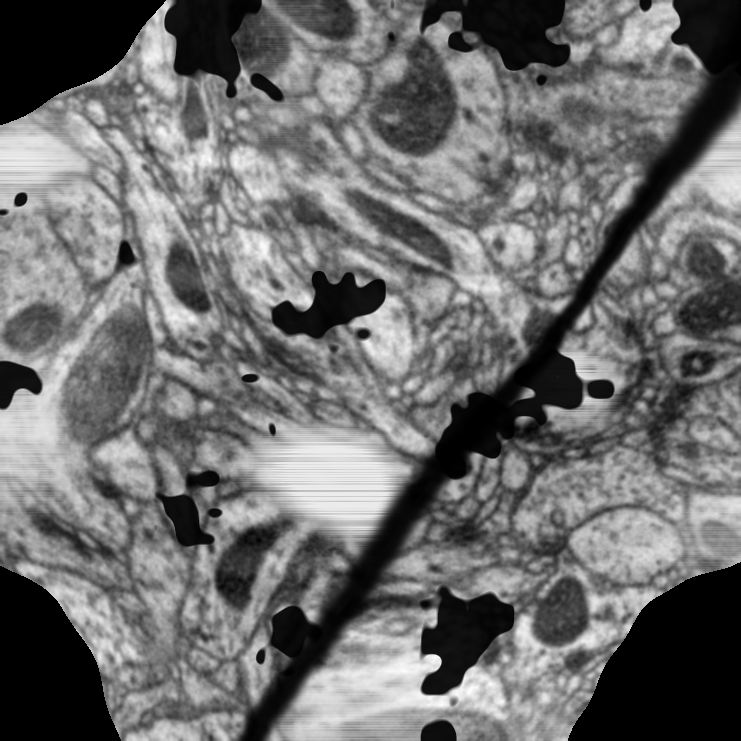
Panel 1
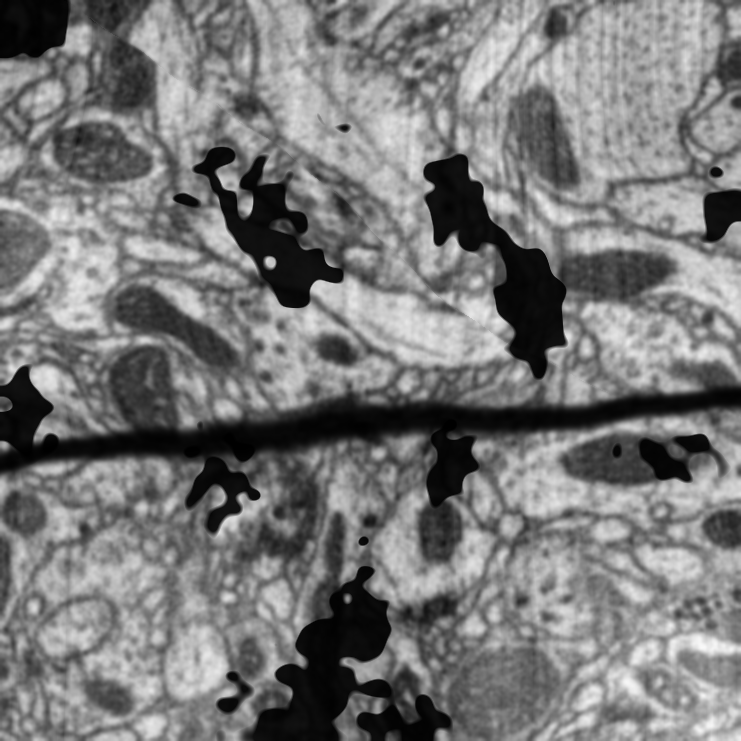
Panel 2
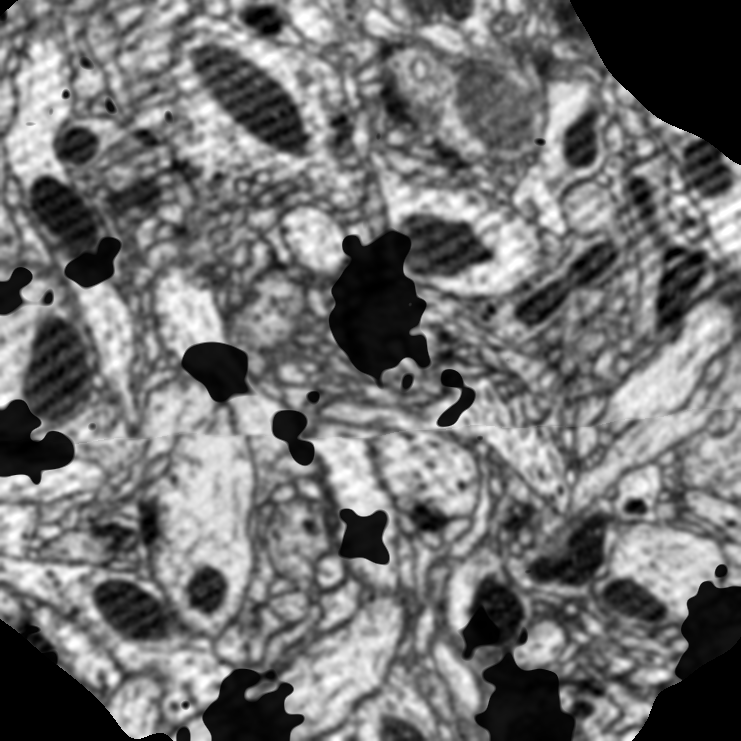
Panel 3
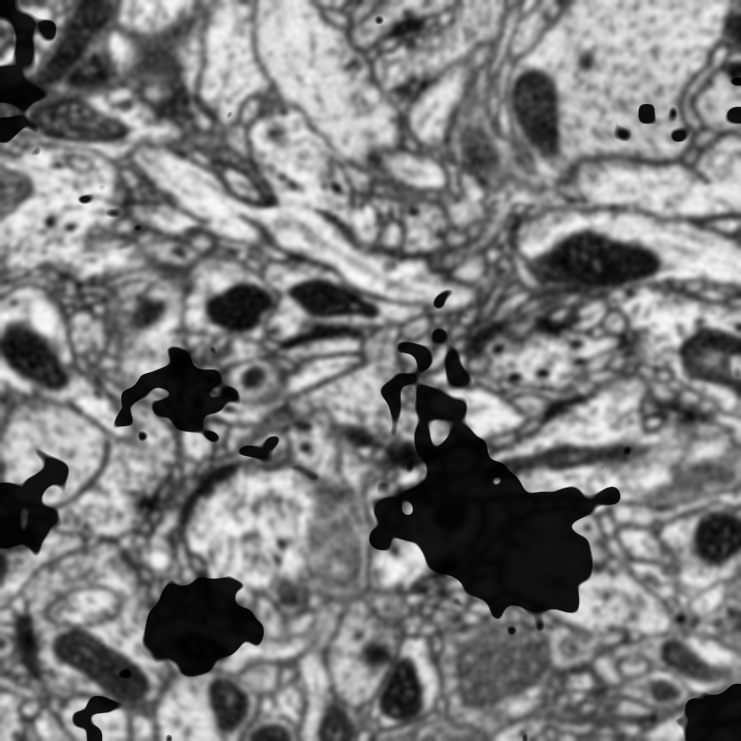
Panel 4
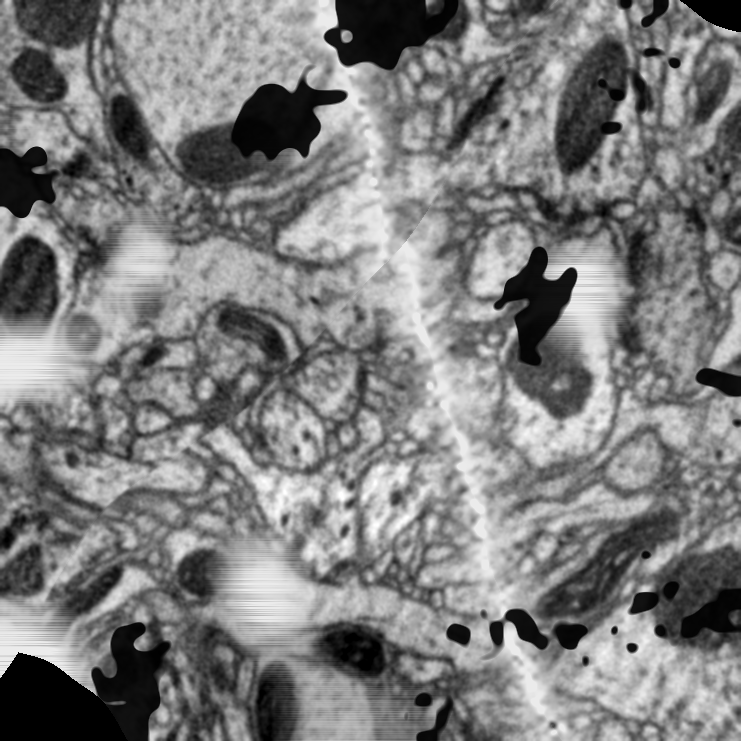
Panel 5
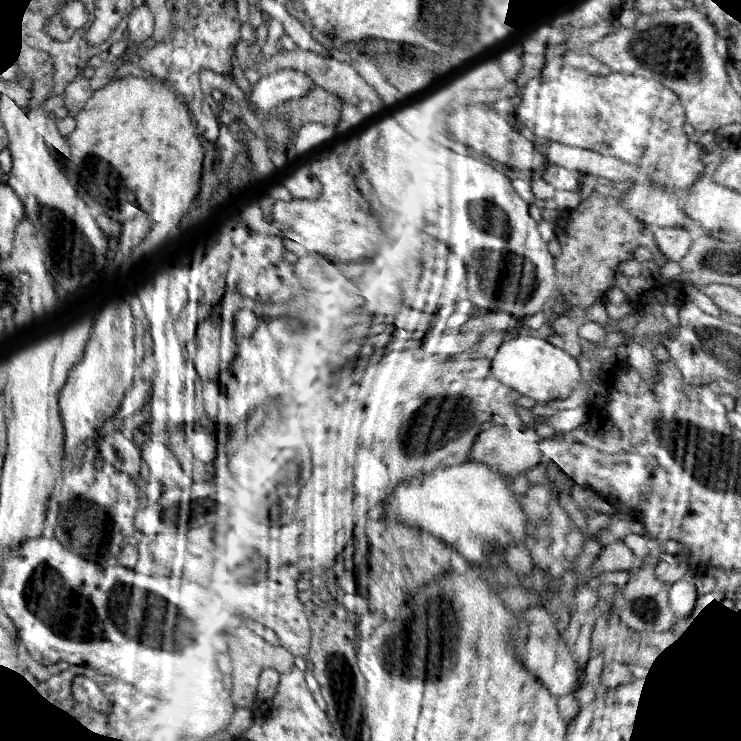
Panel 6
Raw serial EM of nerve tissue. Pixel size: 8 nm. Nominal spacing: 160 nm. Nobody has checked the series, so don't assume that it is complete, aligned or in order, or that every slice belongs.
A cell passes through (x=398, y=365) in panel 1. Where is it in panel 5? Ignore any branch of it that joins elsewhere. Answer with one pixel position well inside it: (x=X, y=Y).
(x=501, y=265)

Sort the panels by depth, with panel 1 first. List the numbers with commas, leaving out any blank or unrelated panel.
1, 4, 2, 3, 5, 6

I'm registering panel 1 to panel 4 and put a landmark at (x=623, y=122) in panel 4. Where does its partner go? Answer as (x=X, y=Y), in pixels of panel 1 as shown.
(x=33, y=237)

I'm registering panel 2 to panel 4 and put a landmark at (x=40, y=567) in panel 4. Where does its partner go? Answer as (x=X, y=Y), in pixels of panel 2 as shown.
(x=46, y=565)

